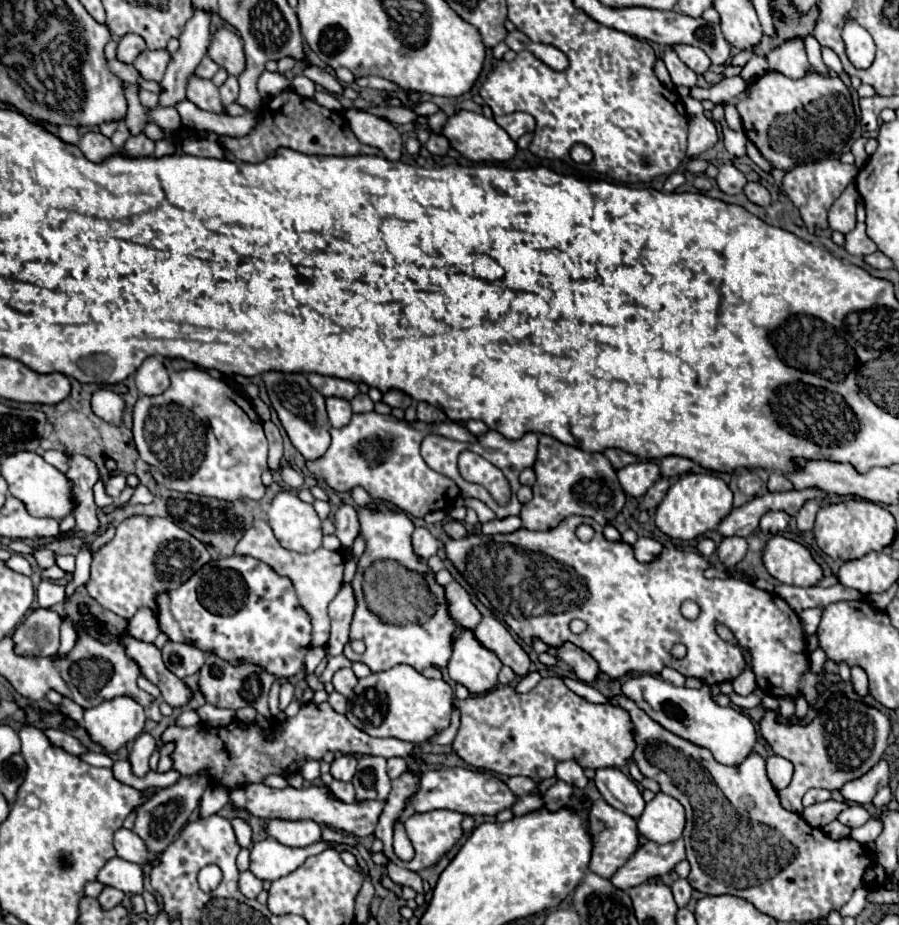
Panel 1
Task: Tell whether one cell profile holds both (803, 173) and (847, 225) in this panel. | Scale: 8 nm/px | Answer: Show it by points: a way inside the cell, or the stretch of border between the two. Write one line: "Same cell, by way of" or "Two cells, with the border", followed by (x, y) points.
Two cells, with the border (829, 227), (828, 214), (832, 204), (854, 182)

